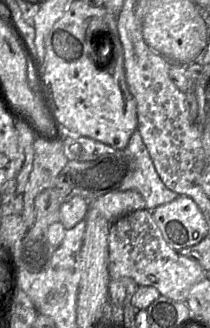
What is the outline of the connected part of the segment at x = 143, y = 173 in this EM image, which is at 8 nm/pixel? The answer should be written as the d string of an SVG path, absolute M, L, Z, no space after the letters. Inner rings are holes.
M138 129L132 134L126 149L134 159L134 170L124 178L118 190L139 192L145 201L145 209L150 211L179 196L162 182Z

